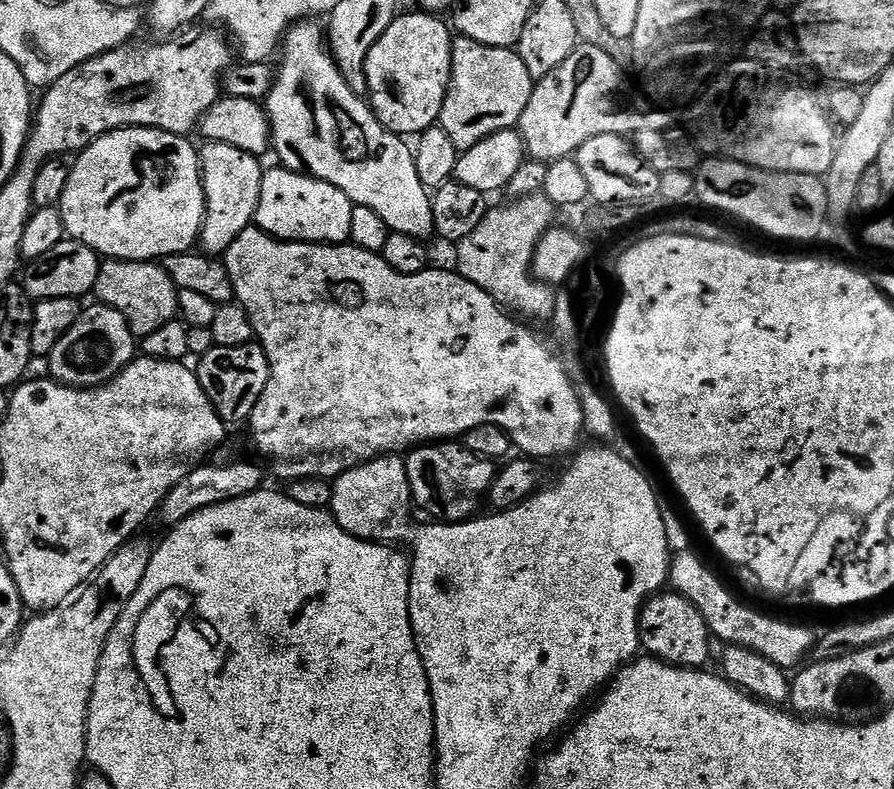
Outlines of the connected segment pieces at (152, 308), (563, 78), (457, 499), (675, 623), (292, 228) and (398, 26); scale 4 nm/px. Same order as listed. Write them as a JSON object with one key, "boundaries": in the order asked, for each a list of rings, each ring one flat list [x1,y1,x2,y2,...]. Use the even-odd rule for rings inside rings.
{"boundaries":[[[109,260,100,266,98,282,94,289,99,303,110,306,126,318,132,327,132,335,142,338,177,319,180,311,180,293,170,274,159,263,150,260]],[[580,44,546,78,535,81,530,102,522,110,518,125,520,137,524,140,527,155,533,160,551,162,567,160,590,138,598,134,618,134,628,141,637,154,654,171,668,170,692,172,697,167,696,152,692,149,693,137,684,133,678,121,672,120,668,112,652,112,648,104,637,108,620,108,620,87,624,84,625,69,598,46],[692,139,692,140,691,140]],[[433,442,413,448,407,453,406,467,415,507,429,512,436,522,473,519,481,511,480,503,485,503,498,471,493,461,474,454,460,442]],[[665,590,645,600,640,614,640,646,649,657,675,664,678,668,703,669,712,656,714,637,706,618,685,596,675,590]],[[275,166,264,172,261,197,254,219,255,227,269,236,285,242,305,244,342,244,350,237,350,214,354,207,338,186,304,172,292,172,289,168]],[[415,10,397,15,393,24,376,42,365,60,366,81,369,82,367,99,376,117,401,138,419,137,427,128,439,121,442,102,446,102,446,90,452,77,453,29,439,15]]]}

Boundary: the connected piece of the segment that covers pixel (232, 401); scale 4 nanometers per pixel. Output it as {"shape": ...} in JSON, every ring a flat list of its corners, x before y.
{"shape":[[253,342,241,348,211,348,199,357,197,364,200,365,195,365,194,371,198,382,202,390,206,390,206,398,210,398,225,425,251,421,254,406,258,406,262,390,266,390,266,382,270,378,270,362,259,343]]}

